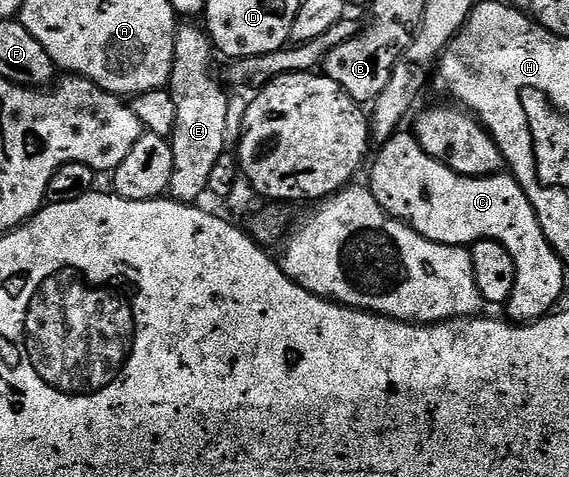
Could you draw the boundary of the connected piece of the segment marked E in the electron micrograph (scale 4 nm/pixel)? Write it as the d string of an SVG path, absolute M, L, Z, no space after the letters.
M182 24L178 27L174 67L170 86L176 104L176 124L170 135L172 148L172 180L169 197L175 202L194 204L198 197L208 190L208 176L222 154L227 153L226 117L232 109L232 102L222 91L223 83L214 79L214 58L216 51L209 34L201 25Z

